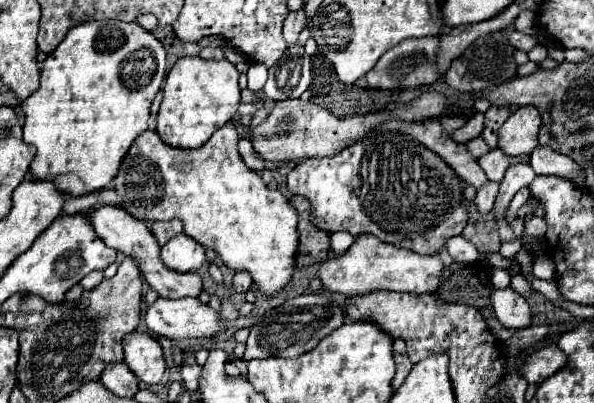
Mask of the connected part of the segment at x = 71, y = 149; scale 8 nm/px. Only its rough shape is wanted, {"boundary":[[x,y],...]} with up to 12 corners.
{"boundary":[[137,22],[69,28],[21,104],[31,176],[109,186],[165,80]]}

